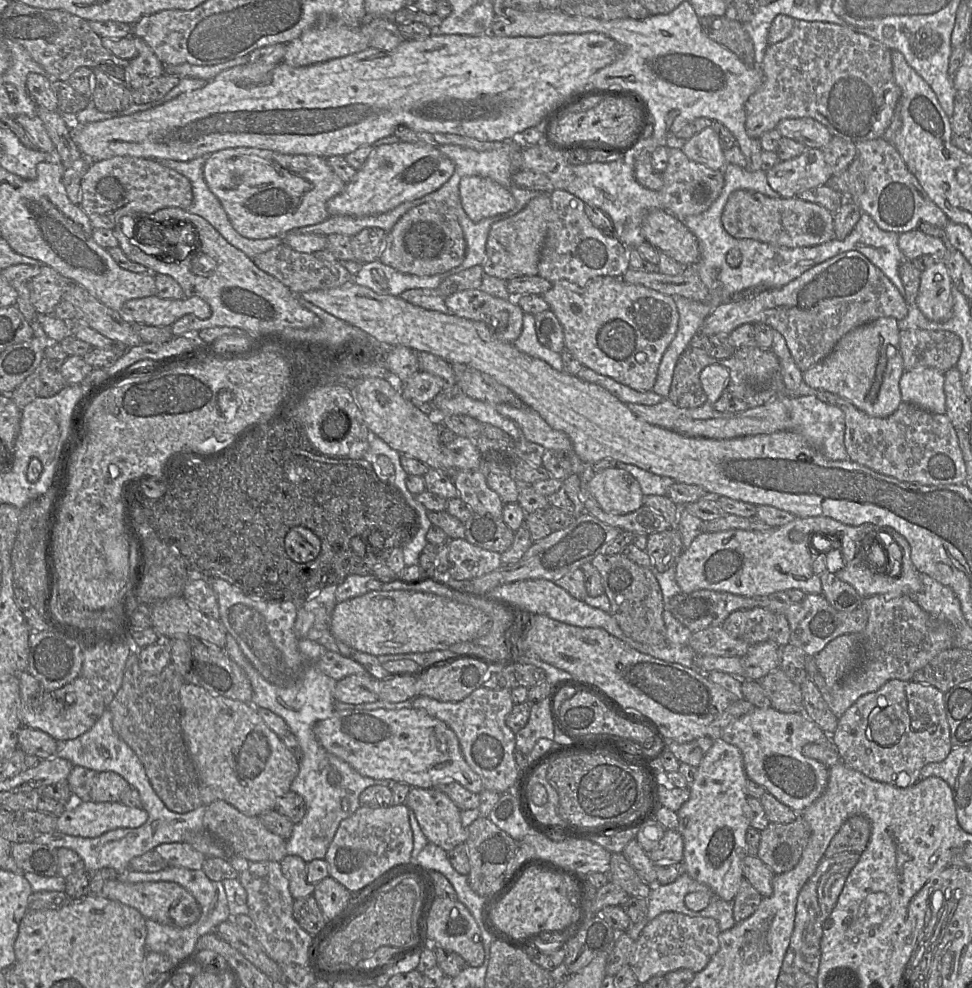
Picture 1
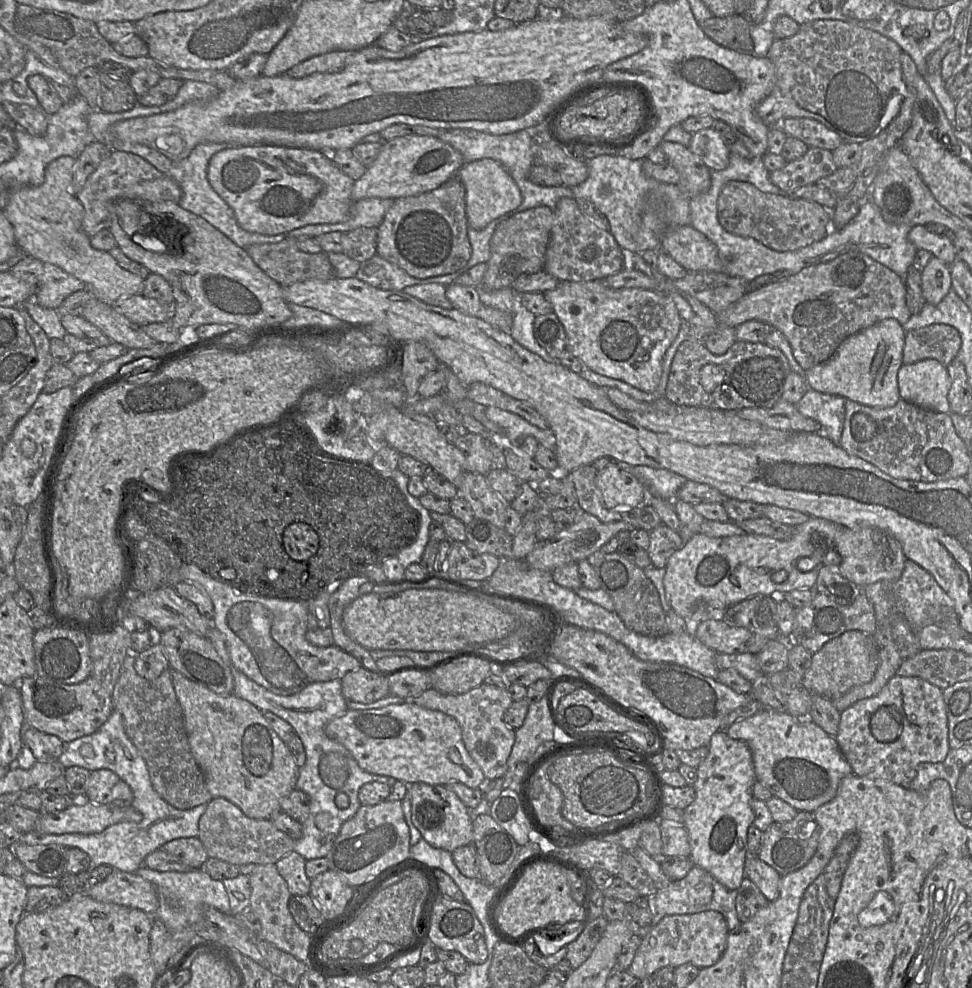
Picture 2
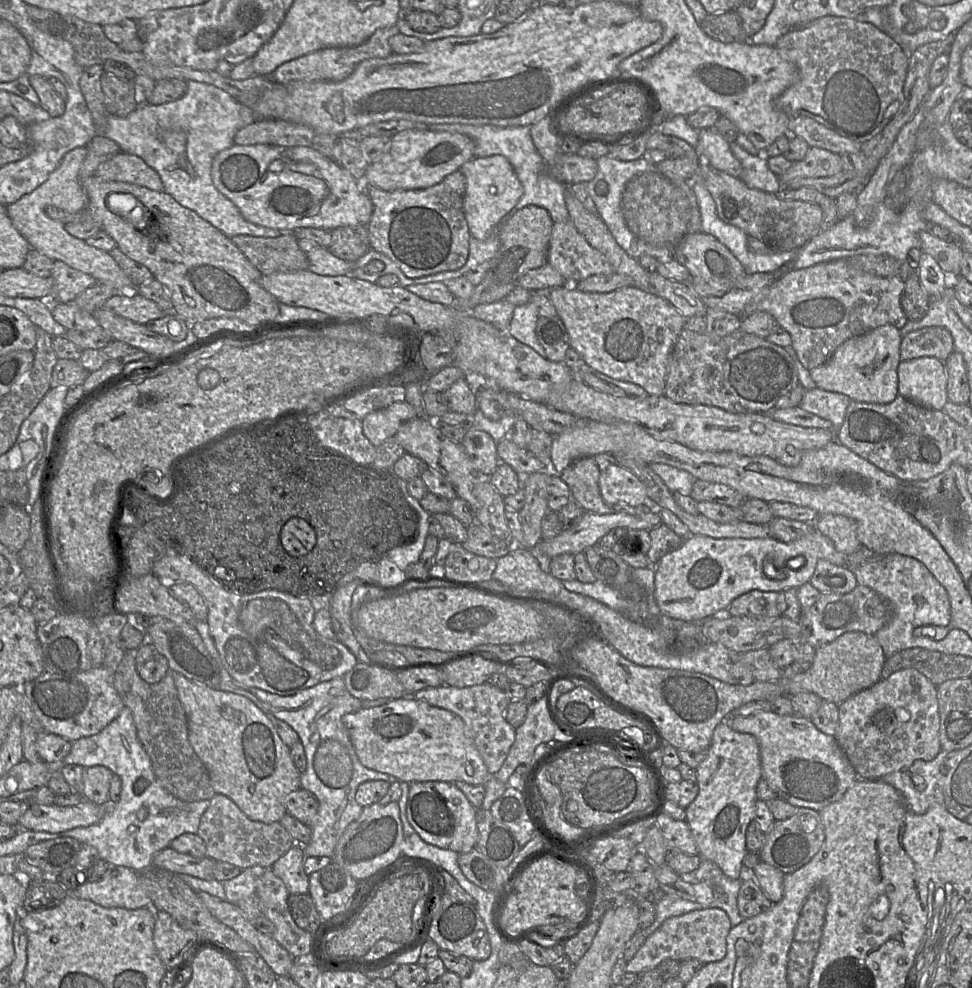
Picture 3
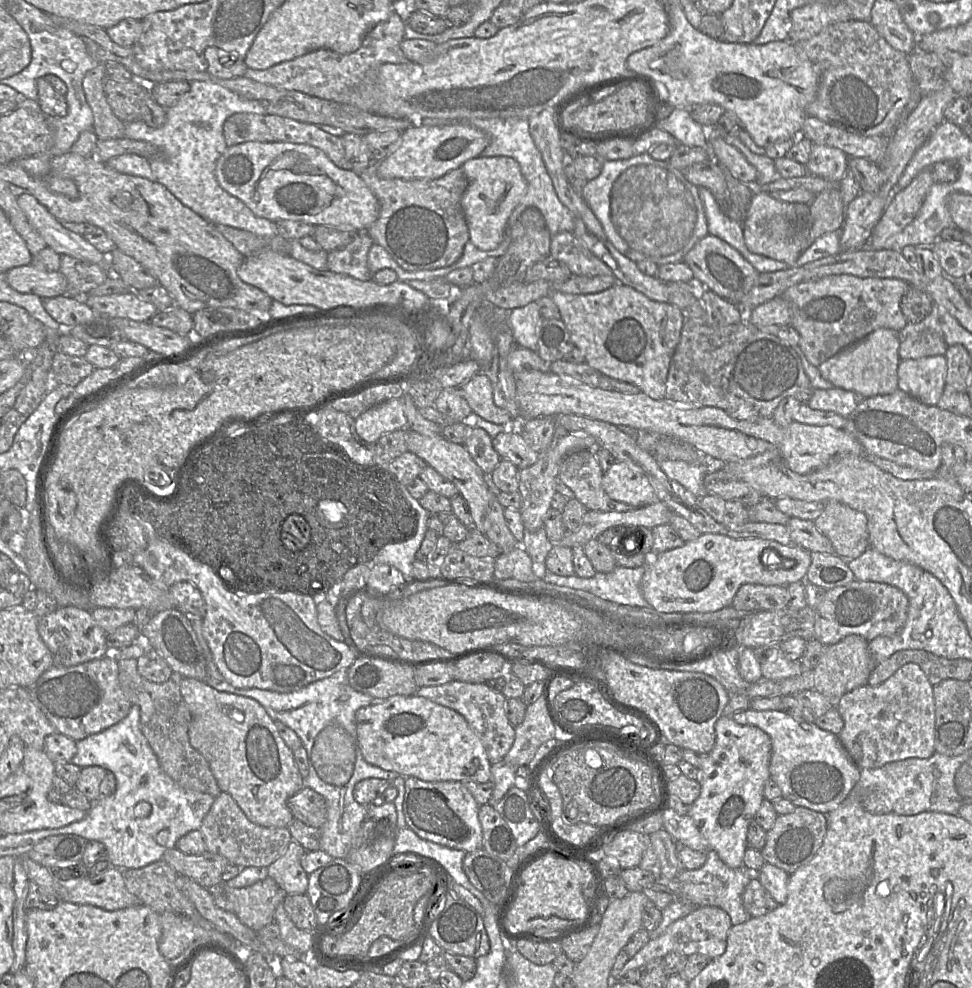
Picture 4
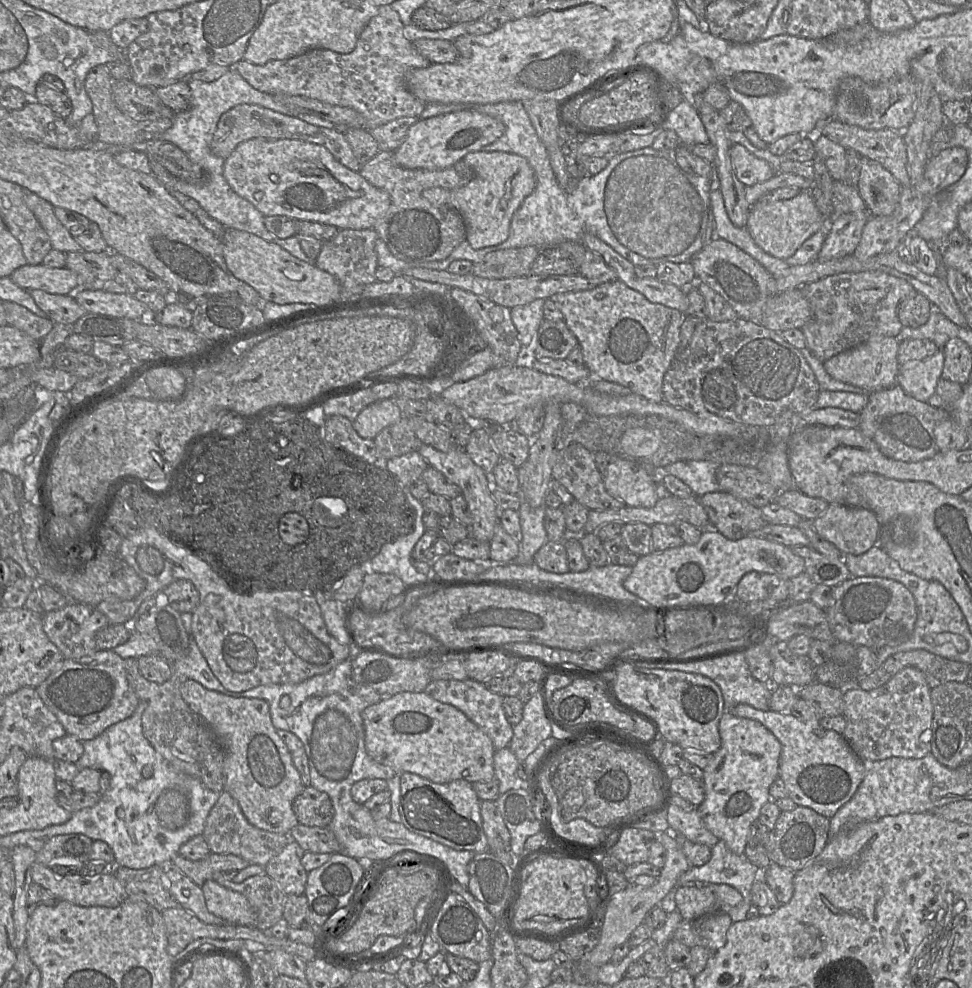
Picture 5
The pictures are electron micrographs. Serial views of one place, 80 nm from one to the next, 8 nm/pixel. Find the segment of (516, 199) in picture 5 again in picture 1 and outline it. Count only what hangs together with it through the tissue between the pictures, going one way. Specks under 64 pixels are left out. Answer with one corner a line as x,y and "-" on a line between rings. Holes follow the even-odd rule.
463,177
460,180
459,192
462,207
473,222
506,213
516,204
506,188
485,177

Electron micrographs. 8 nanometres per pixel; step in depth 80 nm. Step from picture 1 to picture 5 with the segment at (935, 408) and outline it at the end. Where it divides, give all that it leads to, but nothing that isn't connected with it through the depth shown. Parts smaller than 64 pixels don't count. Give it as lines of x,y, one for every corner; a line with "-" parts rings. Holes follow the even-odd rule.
940,348
931,357
900,365
897,384
910,396
927,402
936,390
937,382
942,376
943,365
944,350

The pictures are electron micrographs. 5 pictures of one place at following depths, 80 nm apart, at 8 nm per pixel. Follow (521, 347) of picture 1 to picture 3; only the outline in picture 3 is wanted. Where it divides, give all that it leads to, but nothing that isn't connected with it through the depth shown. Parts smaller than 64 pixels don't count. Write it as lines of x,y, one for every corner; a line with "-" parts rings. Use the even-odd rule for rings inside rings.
527,302
524,305
516,306
507,333
546,358
545,351
536,336
538,318
539,315
532,303

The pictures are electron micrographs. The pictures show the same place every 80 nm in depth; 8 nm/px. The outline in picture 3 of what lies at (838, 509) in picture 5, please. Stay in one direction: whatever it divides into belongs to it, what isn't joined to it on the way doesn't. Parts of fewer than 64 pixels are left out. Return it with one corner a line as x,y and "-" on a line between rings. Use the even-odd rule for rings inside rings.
819,515
814,526
816,530
833,542
836,550
840,553
850,555
861,547
857,537
857,524
846,516

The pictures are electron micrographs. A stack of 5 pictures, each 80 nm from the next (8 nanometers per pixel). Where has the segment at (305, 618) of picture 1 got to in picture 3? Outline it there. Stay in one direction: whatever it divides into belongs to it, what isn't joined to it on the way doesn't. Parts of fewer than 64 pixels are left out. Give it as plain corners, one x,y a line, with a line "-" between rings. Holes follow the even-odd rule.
352,581
344,586
337,586
331,594
311,597
314,610
328,608
335,638
346,646
357,658
358,662
371,664
368,654
363,650
353,633
351,617
352,595
364,581

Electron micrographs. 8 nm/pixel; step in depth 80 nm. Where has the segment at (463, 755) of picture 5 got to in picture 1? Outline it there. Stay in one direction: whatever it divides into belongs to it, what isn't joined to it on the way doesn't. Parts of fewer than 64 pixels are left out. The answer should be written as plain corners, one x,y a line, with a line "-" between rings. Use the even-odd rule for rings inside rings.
413,707
377,710
335,710
329,718
318,721
314,725
313,731
317,741
324,749
347,762
352,768
354,768
359,774
363,776
367,776
373,779
391,779
398,783
407,783
411,787
418,788
432,788
441,781
456,781
469,791
476,794
480,794
484,789
480,776
475,773
467,764
462,754
458,738
454,731
445,722
430,716
425,710
420,710

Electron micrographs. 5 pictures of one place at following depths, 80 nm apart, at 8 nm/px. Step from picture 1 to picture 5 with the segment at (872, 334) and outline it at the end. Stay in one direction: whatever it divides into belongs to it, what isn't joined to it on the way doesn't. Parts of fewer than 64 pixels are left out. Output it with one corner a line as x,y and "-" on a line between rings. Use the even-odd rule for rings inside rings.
874,337
854,348
845,350
823,362
826,372
835,380
872,392
897,384
899,363
898,341
895,337

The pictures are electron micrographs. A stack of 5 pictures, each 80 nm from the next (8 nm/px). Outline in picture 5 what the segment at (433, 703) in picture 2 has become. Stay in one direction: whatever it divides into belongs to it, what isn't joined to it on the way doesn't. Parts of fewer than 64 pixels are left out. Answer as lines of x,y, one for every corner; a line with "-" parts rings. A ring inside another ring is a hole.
472,679
432,680
424,692
435,700
450,704
463,712
490,737
495,751
509,747
513,737
513,725
508,722
505,716
502,705
504,695
495,694
486,689
483,683

